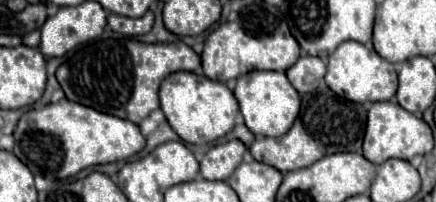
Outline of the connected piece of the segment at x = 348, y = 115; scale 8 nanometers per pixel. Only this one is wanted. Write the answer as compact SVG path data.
M324 82L316 92L302 96L302 108L294 122L294 126L276 138L256 138L250 146L252 156L258 162L278 168L280 172L298 170L314 164L322 156L336 152L362 152L362 138L366 130L366 108L362 104L348 102L336 96Z

